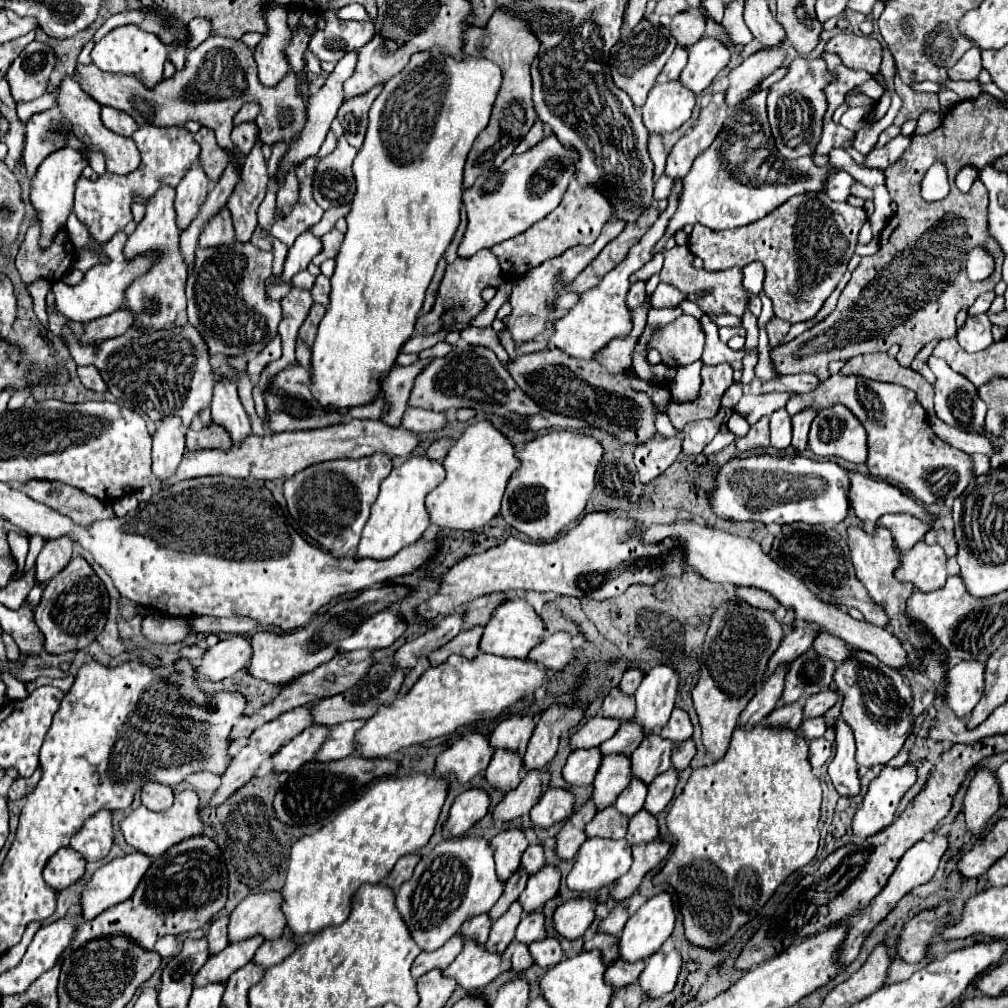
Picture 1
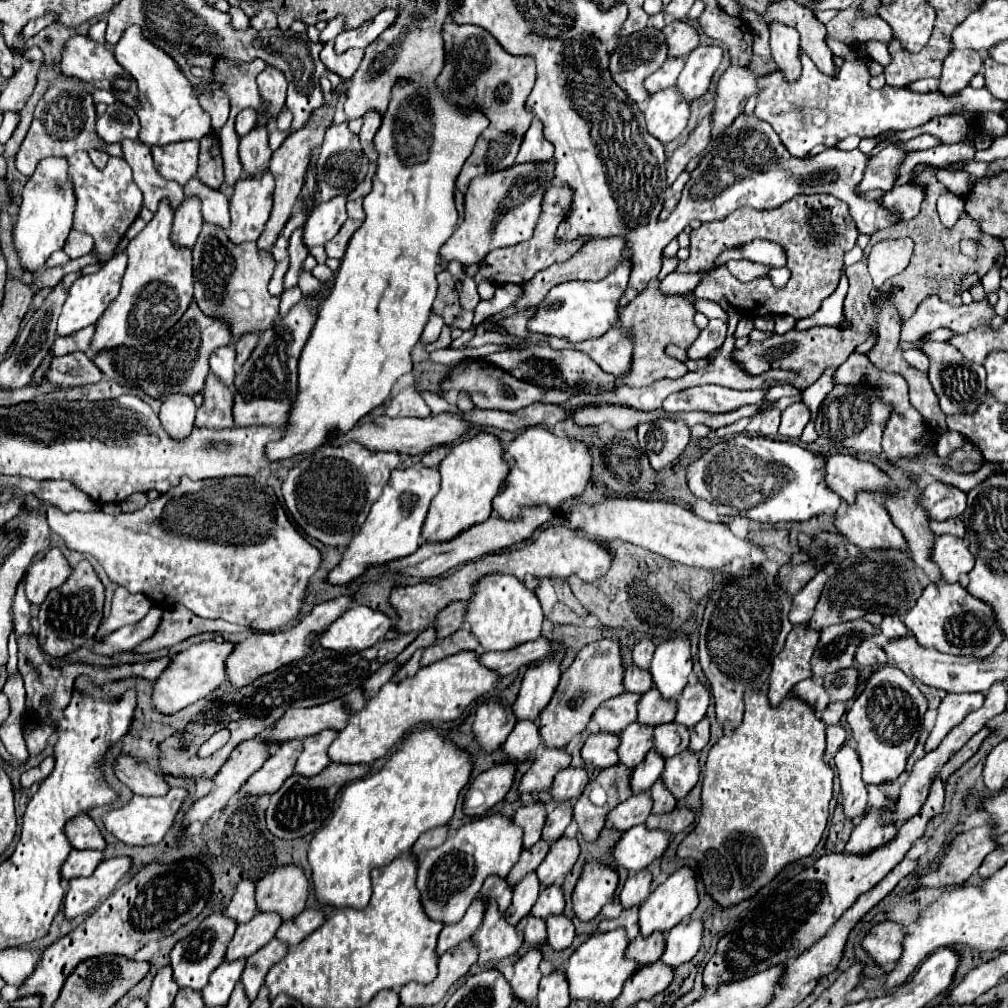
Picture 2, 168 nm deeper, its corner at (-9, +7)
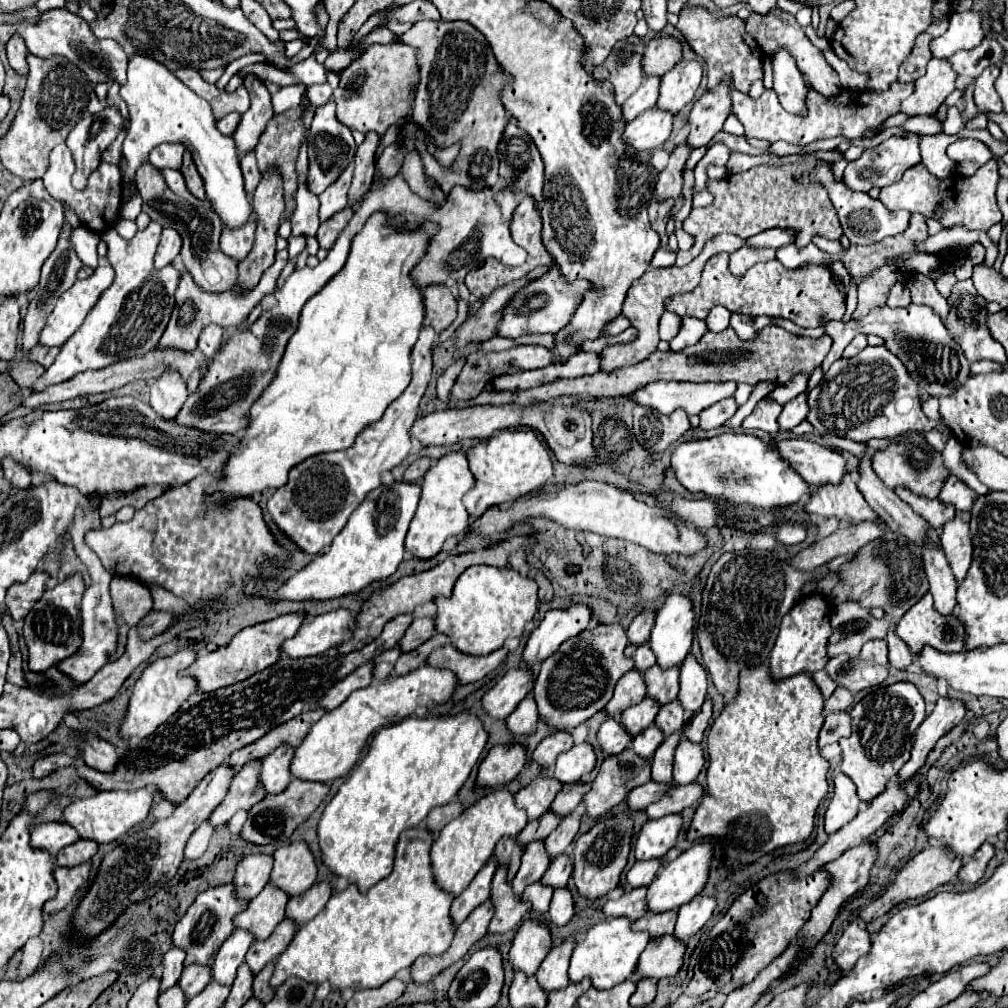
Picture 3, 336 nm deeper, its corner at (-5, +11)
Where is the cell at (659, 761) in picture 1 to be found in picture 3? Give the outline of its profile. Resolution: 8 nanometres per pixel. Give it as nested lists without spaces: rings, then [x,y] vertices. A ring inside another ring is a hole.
[[[671,702],[671,706],[661,706],[657,718],[655,718],[655,726],[663,732],[665,738],[669,738],[675,732],[681,732],[685,726],[685,712],[679,706],[679,702]]]

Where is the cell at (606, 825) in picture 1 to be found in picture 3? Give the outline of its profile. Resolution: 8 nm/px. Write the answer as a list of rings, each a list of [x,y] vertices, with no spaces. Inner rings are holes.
[[[647,782],[643,786],[637,786],[627,794],[627,810],[629,812],[645,810],[649,804],[657,802],[665,792],[667,792],[667,786],[659,786],[657,782]]]

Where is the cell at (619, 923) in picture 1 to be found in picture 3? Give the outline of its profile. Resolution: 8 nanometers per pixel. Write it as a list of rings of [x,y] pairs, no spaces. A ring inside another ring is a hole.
[[[647,860],[647,862],[635,862],[635,866],[627,872],[627,884],[631,888],[641,888],[649,886],[659,870],[661,862],[659,860]]]

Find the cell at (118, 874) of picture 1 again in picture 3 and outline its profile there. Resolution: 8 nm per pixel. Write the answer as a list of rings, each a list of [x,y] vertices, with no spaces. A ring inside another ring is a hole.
[[[81,864],[81,866],[75,866],[75,868],[57,868],[55,870],[55,880],[57,880],[57,886],[59,886],[59,892],[53,900],[49,900],[45,904],[45,914],[53,914],[53,912],[59,912],[63,910],[75,896],[77,896],[77,890],[83,890],[87,888],[91,882],[93,882],[95,874],[91,872],[91,864]]]

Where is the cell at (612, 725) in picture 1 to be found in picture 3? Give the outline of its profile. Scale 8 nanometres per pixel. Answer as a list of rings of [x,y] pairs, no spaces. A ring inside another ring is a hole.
[[[635,668],[629,670],[615,686],[615,694],[613,698],[607,702],[605,712],[615,718],[617,714],[625,712],[627,708],[639,704],[645,698],[645,682],[643,682],[643,674],[639,674]]]

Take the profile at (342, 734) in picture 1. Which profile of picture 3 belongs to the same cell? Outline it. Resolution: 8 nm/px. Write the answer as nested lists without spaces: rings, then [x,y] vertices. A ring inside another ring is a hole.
[[[281,744],[275,748],[265,760],[263,760],[263,772],[261,772],[261,782],[267,790],[267,794],[277,794],[283,788],[289,786],[293,780],[291,774],[291,760],[295,754],[295,746]]]

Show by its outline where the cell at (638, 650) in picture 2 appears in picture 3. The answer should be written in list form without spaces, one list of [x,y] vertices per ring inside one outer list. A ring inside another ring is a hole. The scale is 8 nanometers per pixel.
[[[645,610],[641,612],[639,616],[635,616],[635,620],[631,622],[629,630],[627,630],[627,638],[633,646],[641,646],[649,640],[649,634],[651,634],[651,628],[653,628],[653,620],[655,620],[655,614]]]

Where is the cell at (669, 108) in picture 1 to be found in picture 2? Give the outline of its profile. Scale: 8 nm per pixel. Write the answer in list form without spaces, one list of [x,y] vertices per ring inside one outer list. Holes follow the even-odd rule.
[[[677,86],[653,94],[645,108],[647,132],[659,142],[675,140],[689,120],[689,104],[683,100]]]

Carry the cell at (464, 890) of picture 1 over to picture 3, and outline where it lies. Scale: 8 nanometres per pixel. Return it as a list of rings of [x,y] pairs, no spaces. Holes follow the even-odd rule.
[[[495,790],[483,798],[479,798],[471,808],[467,808],[459,818],[449,822],[435,838],[431,846],[431,866],[435,874],[435,882],[443,888],[451,898],[459,896],[475,878],[475,874],[487,864],[491,858],[495,844],[507,836],[515,838],[519,830],[527,824],[527,816],[523,810],[515,808],[513,794],[507,790]]]

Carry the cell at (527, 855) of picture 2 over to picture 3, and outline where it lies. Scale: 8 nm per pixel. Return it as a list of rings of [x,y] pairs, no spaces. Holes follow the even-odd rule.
[[[549,812],[547,816],[543,816],[539,822],[529,822],[519,834],[517,834],[517,844],[521,848],[525,848],[531,842],[537,840],[545,840],[559,824],[559,816],[555,816],[553,812]]]

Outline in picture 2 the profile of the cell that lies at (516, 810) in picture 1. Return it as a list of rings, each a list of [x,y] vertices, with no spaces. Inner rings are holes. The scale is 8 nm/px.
[[[563,748],[559,750],[543,750],[533,766],[523,774],[521,784],[519,784],[519,792],[521,794],[529,794],[533,790],[547,790],[553,784],[553,778],[559,770],[567,768],[571,764],[571,754],[567,754]]]

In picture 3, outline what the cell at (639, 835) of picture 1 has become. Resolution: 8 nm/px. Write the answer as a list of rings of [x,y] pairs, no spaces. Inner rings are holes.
[[[673,734],[671,738],[665,738],[663,744],[659,746],[659,750],[655,752],[653,772],[651,772],[651,780],[653,782],[667,784],[669,788],[673,786],[673,774],[671,774],[671,768],[673,768],[673,752],[675,752],[675,746],[679,744],[679,740],[681,740],[681,734]]]

